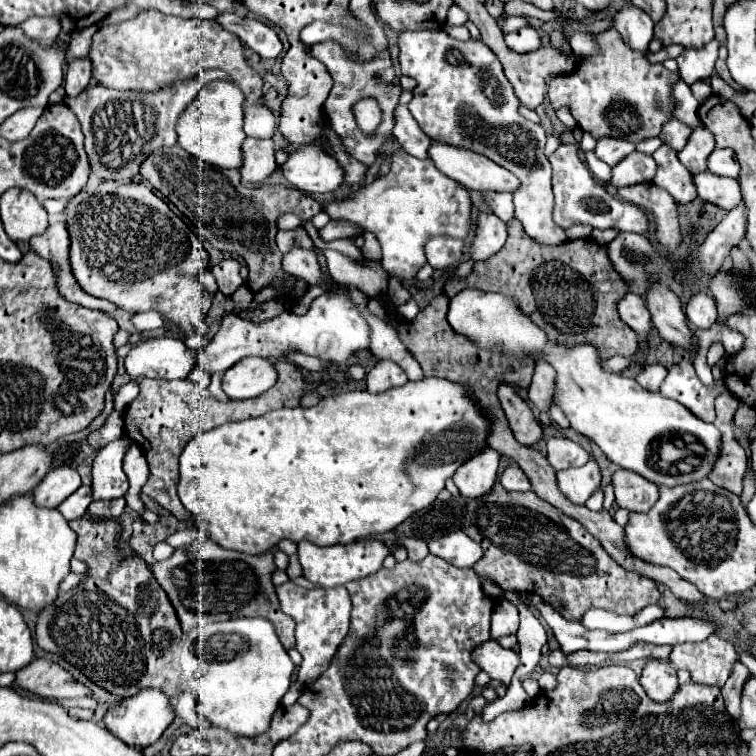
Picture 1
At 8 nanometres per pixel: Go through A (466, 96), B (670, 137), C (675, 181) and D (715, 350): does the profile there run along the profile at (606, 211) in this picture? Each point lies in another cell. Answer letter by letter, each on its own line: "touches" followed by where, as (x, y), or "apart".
A: touches (553, 195)
B: apart
C: apart
D: apart

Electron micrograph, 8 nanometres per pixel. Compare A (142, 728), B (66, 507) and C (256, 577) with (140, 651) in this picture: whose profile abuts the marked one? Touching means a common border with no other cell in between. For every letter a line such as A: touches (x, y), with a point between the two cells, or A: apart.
A: touches (149, 687)
B: touches (77, 518)
C: touches (166, 596)

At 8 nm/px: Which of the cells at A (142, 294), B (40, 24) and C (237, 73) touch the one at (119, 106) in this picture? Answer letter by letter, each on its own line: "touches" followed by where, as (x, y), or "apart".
A: touches (116, 180)
B: apart
C: touches (165, 86)

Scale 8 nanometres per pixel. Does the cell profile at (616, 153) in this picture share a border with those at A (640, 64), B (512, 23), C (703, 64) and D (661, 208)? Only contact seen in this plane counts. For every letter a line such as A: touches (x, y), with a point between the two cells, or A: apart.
A: touches (617, 138)
B: apart
C: apart
D: apart

